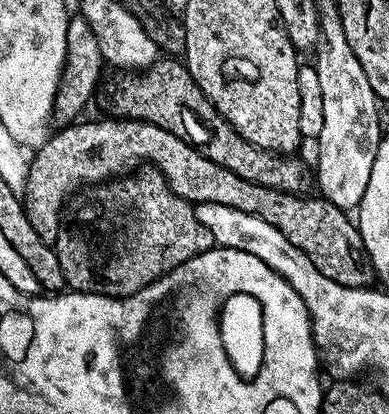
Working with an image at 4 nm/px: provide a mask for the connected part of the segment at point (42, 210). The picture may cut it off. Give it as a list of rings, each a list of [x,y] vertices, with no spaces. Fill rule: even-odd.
[[[111,117],[101,122],[80,120],[57,129],[57,134],[53,138],[52,135],[47,137],[31,155],[22,201],[30,224],[34,224],[34,232],[38,232],[45,242],[55,243],[62,225],[60,201],[75,186],[83,182],[100,182],[111,174],[123,175],[127,166],[151,164],[167,178],[168,187],[187,202],[226,204],[238,208],[238,212],[250,212],[250,216],[266,220],[266,224],[278,228],[278,232],[282,232],[294,248],[310,256],[310,264],[314,264],[322,276],[330,276],[330,280],[343,286],[368,288],[373,285],[372,263],[364,252],[359,225],[353,219],[351,222],[348,219],[351,217],[327,198],[304,198],[308,196],[287,194],[284,190],[242,180],[242,176],[234,176],[234,172],[214,164],[214,160],[206,160],[206,156],[199,154],[190,144],[178,140],[178,136],[166,132],[166,128],[158,128],[136,118]]]

